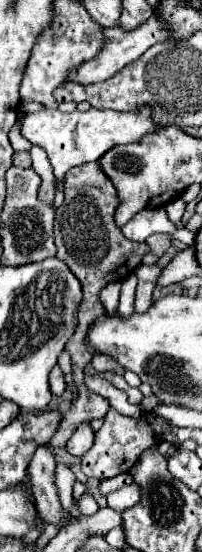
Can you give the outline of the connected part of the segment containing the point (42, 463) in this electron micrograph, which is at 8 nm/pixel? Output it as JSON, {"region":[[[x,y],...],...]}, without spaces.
{"region":[[[40,445],[36,453],[32,455],[28,463],[28,487],[34,497],[34,503],[40,511],[40,515],[58,527],[64,527],[68,523],[66,517],[62,517],[62,505],[56,495],[56,485],[54,485],[54,467],[56,461],[52,453],[48,451],[46,445]]]}

